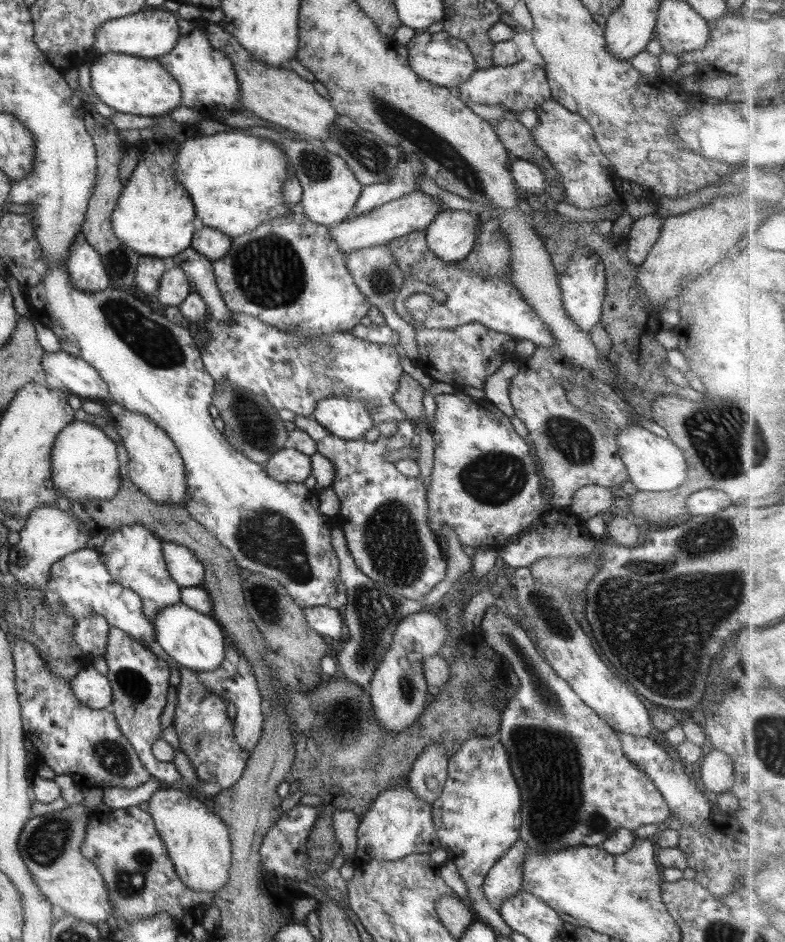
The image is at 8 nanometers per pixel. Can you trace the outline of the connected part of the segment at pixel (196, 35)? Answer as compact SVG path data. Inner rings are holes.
M194 28L188 35L182 35L172 52L158 56L158 61L181 88L181 104L201 111L205 116L217 110L226 110L230 114L244 114L252 118L257 116L246 111L240 105L240 85L234 71L234 65L226 53L214 49L202 28Z

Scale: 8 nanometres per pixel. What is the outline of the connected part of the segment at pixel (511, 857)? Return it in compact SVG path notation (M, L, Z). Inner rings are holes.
M518 839L486 875L484 896L498 909L502 903L522 889L522 860L526 860L529 845Z

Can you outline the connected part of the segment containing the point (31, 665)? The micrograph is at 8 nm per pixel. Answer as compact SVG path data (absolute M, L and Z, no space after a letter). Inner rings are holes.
M8 633L12 656L14 656L15 684L18 701L21 707L23 730L26 739L30 740L36 749L39 762L49 766L57 775L71 776L80 787L120 787L136 788L150 780L151 774L139 759L138 753L130 742L122 735L118 721L113 712L107 709L93 710L83 706L74 695L71 682L59 678L42 659L36 645Z

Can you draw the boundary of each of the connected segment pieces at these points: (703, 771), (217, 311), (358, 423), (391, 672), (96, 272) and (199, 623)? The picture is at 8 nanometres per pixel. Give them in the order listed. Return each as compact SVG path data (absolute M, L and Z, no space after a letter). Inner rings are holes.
M711 752L706 758L700 768L700 776L706 790L727 794L735 781L734 761L720 752Z
M186 248L180 254L176 254L170 261L169 266L180 266L190 284L196 286L196 293L200 294L207 304L209 314L216 323L230 321L230 308L222 299L222 293L216 285L216 275L213 271L213 262L206 256L199 254L194 248Z
M352 397L323 398L317 402L312 417L330 434L344 440L360 440L376 425L370 407Z
M422 611L404 616L402 622L391 630L392 644L386 648L380 664L377 664L368 695L378 724L386 733L396 735L409 728L425 712L431 697L429 685L423 676L422 659L443 653L450 626L448 622L444 625L437 614Z
M81 233L74 237L67 259L67 271L74 287L91 293L106 292L110 277L99 253Z
M182 601L156 613L154 624L157 641L164 652L181 667L194 672L210 672L220 667L226 654L226 638L220 623L212 617L186 606Z

